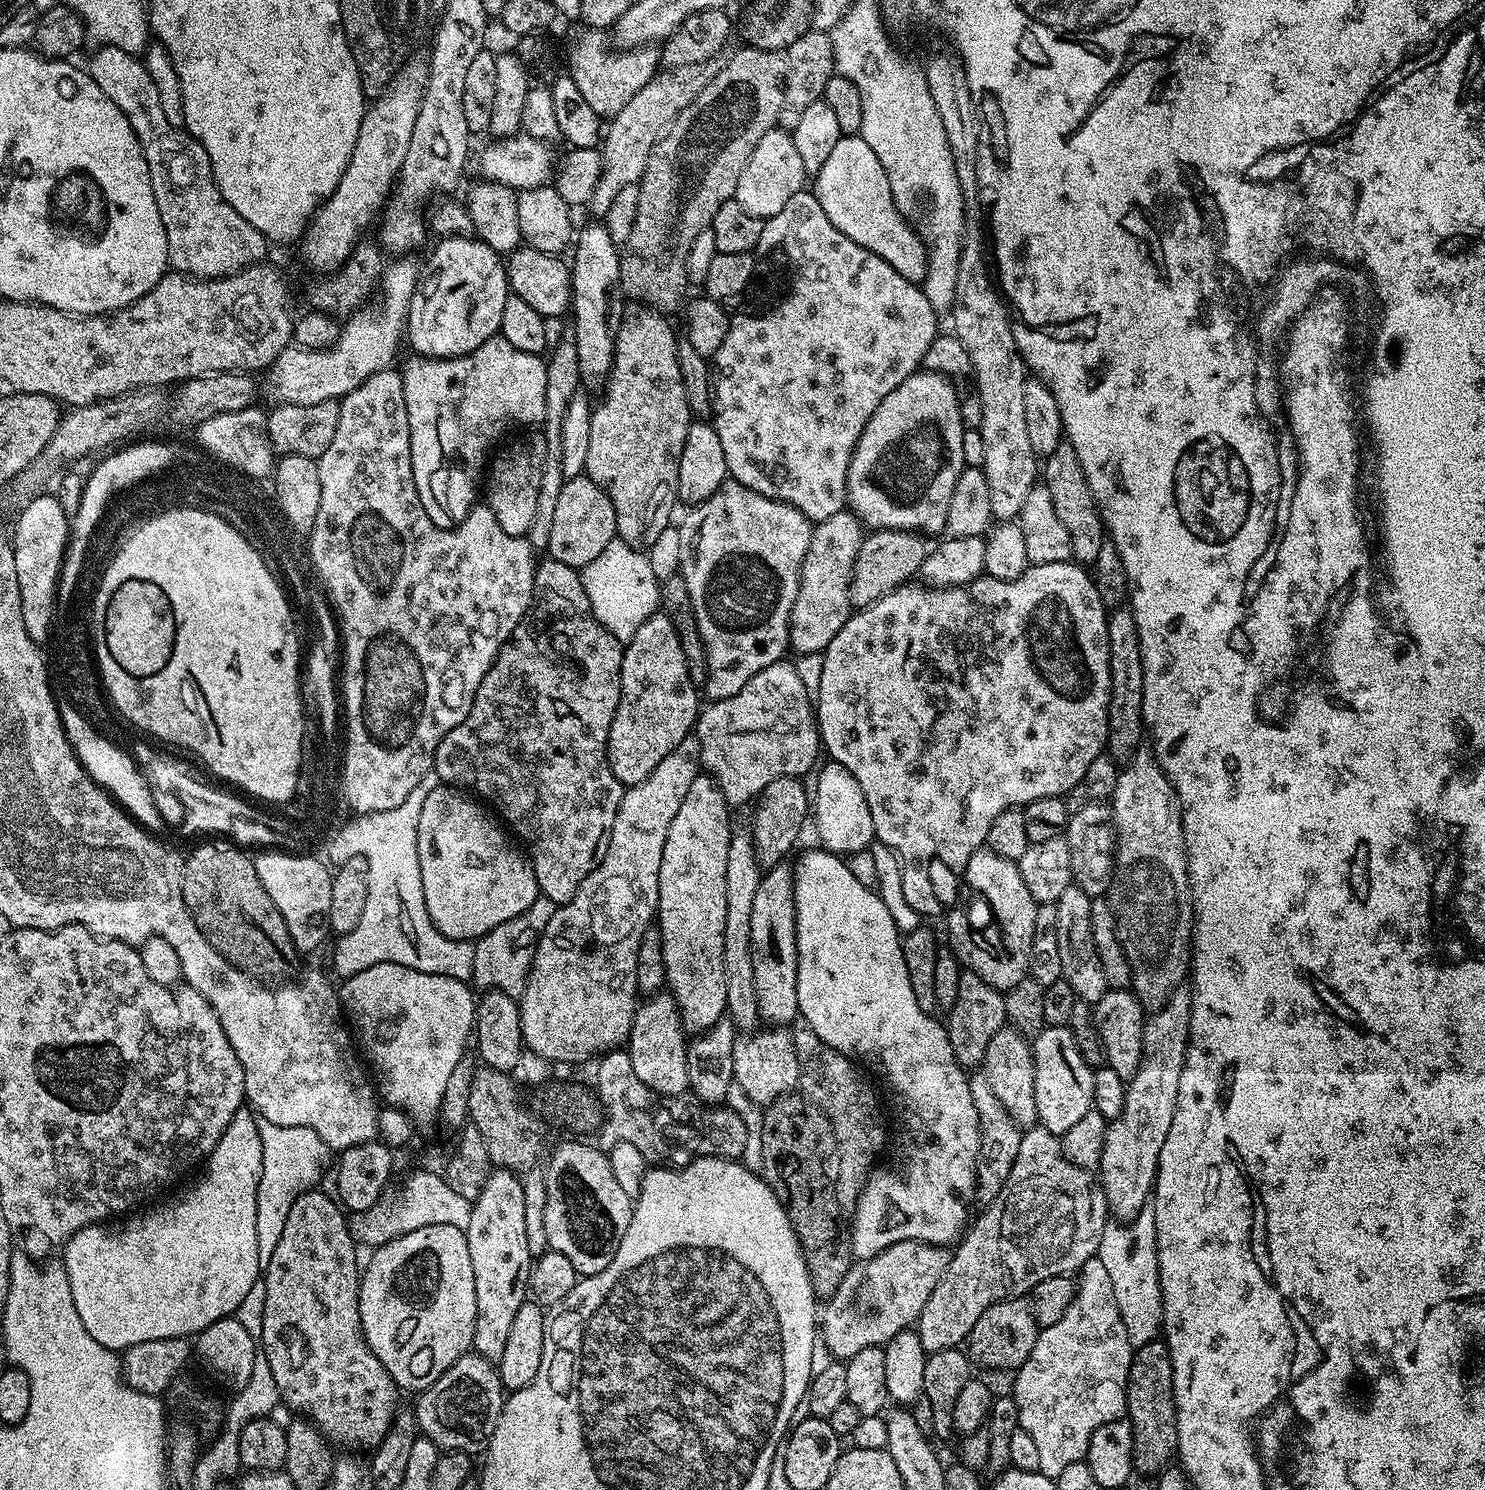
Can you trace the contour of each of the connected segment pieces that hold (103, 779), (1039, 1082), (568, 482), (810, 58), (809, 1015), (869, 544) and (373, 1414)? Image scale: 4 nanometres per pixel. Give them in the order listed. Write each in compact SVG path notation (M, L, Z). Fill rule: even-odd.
M65 705L58 710L63 730L66 732L76 756L83 763L87 773L94 778L96 784L108 792L121 807L124 807L142 828L154 834L160 833L161 829L164 830L165 822L156 806L156 802L154 802L150 786L148 786L143 773L140 772L137 761L127 751L115 749L105 739L95 735L95 731L89 725L86 725L76 712L73 712L73 708Z
M1065 1025L1045 1026L1031 1041L1031 1046L1034 1058L1034 1106L1038 1106L1036 1118L1039 1127L1063 1138L1070 1126L1074 1126L1086 1113L1093 1111L1094 1070L1088 1065L1086 1058L1082 1058L1078 1042L1074 1042L1074 1034Z
M586 474L565 479L562 490L558 494L558 506L554 506L554 526L550 526L550 542L546 552L551 559L562 562L566 566L581 570L598 557L602 550L616 538L616 515L610 498Z
M810 30L806 34L802 34L802 38L798 38L798 42L791 44L784 52L775 52L774 50L762 50L761 48L749 48L741 46L736 53L727 61L721 63L720 72L711 80L706 87L698 94L698 98L694 98L694 102L690 106L686 106L686 110L682 110L680 117L676 119L676 123L660 137L660 140L654 146L654 150L650 154L650 158L646 162L646 170L640 179L640 189L638 190L638 215L634 218L634 230L630 233L630 238L622 245L620 253L620 289L624 291L625 297L629 301L639 302L641 305L649 308L655 308L661 314L672 314L676 307L683 305L686 300L684 291L690 288L688 275L686 274L686 258L690 254L690 245L694 243L694 238L698 238L698 234L702 234L702 230L706 230L712 226L714 214L718 214L718 206L722 206L722 202L733 199L736 194L738 182L744 177L746 170L746 162L750 158L750 154L754 154L754 150L758 146L758 142L762 142L762 138L771 128L779 127L785 130L791 130L794 126L798 126L798 121L802 119L802 113L810 106L810 102L821 99L826 90L826 82L830 82L830 78L834 75L836 63L834 62L834 46L832 45L831 35L827 32L818 32Z
M816 846L813 852L804 852L794 860L794 906L796 907L796 945L798 946L798 1006L800 1016L834 1050L838 1050L853 1061L859 1062L865 1069L873 1068L882 1079L888 1083L888 1088L894 1095L900 1096L893 1100L896 1107L896 1145L892 1148L892 1156L896 1159L893 1168L881 1167L873 1171L864 1184L862 1194L856 1203L856 1211L851 1217L850 1243L852 1254L856 1260L868 1260L877 1256L882 1250L895 1248L898 1242L920 1240L923 1244L937 1246L952 1246L961 1239L966 1225L969 1223L968 1207L972 1199L978 1196L978 1181L976 1179L976 1159L980 1153L980 1127L978 1126L978 1110L974 1110L974 1098L970 1098L970 1086L965 1069L954 1058L954 1050L950 1046L948 1029L935 1019L935 1015L923 1012L910 992L910 974L906 974L906 958L902 958L900 941L902 934L894 926L894 918L890 918L890 910L886 910L886 902L871 888L862 888L852 879L847 863L835 852L825 852L823 847Z
M877 528L864 537L854 562L854 574L850 582L850 602L859 610L878 602L893 588L909 583L919 573L922 562L926 562L930 551L929 537L918 532Z
M321 1190L303 1192L294 1202L294 1206L290 1206L290 1214L286 1218L286 1230L282 1230L282 1238L274 1250L274 1255L270 1258L270 1266L263 1269L262 1272L262 1279L266 1286L266 1302L265 1310L262 1311L262 1330L258 1344L269 1362L270 1374L274 1374L274 1382L278 1386L281 1401L287 1408L292 1409L293 1413L299 1414L305 1420L311 1420L316 1425L316 1429L328 1439L329 1445L335 1446L337 1449L340 1447L340 1450L375 1449L376 1444L382 1442L382 1438L386 1438L386 1430L390 1430L392 1419L396 1417L398 1405L401 1403L401 1401L399 1402L401 1393L398 1391L396 1383L390 1378L386 1366L382 1366L382 1362L378 1362L378 1358L364 1340L364 1331L360 1321L362 1268L359 1263L356 1265L356 1249L358 1249L358 1244L353 1239L350 1220L345 1209L339 1203L332 1201Z

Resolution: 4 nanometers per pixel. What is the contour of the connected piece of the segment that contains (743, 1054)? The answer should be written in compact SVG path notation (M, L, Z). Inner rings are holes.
M764 1026L737 1035L734 1042L734 1082L748 1098L761 1106L772 1104L780 1096L789 1095L800 1083L798 1054L791 1031L780 1026Z

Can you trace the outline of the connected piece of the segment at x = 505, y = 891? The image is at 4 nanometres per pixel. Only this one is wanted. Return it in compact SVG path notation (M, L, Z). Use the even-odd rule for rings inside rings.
M441 786L426 794L422 814L418 814L418 866L426 910L436 929L446 934L446 938L475 942L490 930L502 926L502 922L518 918L518 914L529 908L540 895L531 860L519 847L516 849L512 845L513 837L503 830L501 821L479 799L461 789Z

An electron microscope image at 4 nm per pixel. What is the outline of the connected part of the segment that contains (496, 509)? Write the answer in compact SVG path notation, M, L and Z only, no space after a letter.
M543 431L533 432L536 432L533 436L524 436L521 440L514 441L505 456L491 461L486 472L486 502L502 530L515 536L527 535L533 524L534 514L537 513L538 490L542 486L542 474L546 466L546 438Z

